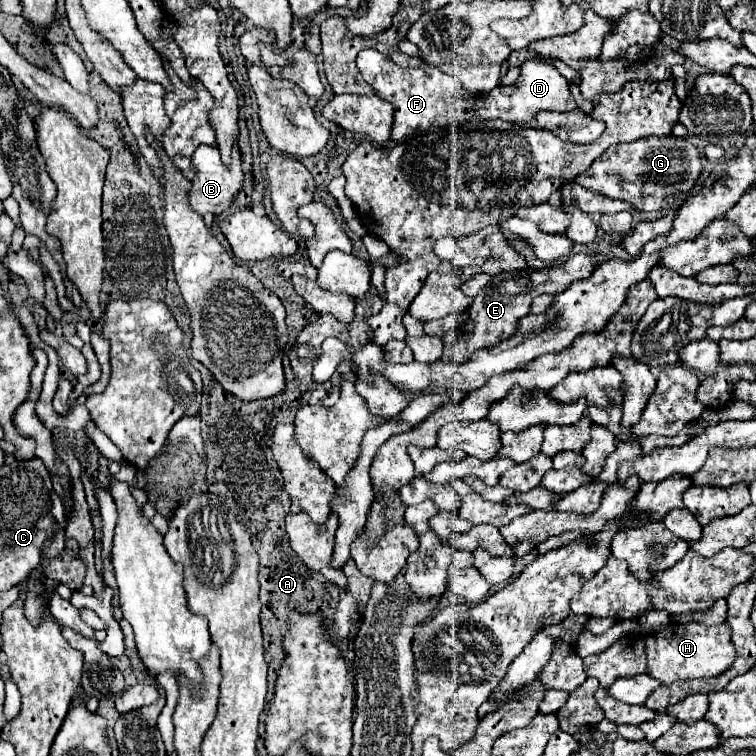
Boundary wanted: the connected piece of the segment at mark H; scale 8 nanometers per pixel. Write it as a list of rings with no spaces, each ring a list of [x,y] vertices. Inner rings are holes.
[[[671,622],[667,628],[661,628],[645,636],[647,644],[647,672],[663,684],[687,678],[711,678],[719,676],[731,668],[735,660],[735,646],[731,640],[731,626],[727,622],[717,626],[705,624],[679,624]]]

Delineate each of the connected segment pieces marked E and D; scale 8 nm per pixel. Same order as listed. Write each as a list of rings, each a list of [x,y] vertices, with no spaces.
[[[613,246],[611,250],[605,250],[599,258],[579,252],[579,254],[573,254],[571,260],[567,260],[561,266],[547,266],[539,270],[529,270],[529,268],[509,270],[509,272],[501,272],[493,276],[493,280],[473,300],[469,308],[469,320],[443,336],[445,346],[443,346],[441,360],[443,362],[467,362],[475,350],[493,348],[495,344],[499,344],[499,340],[505,340],[507,336],[511,336],[511,332],[515,332],[515,328],[519,328],[519,320],[529,314],[531,304],[537,296],[565,292],[573,282],[585,280],[587,276],[591,276],[595,264],[609,260],[609,258],[631,260],[631,256],[621,246]]]
[[[529,60],[521,66],[521,74],[517,82],[509,84],[507,88],[497,86],[487,94],[481,94],[481,112],[477,118],[503,118],[509,122],[531,122],[535,120],[537,112],[569,112],[575,108],[575,100],[569,94],[569,82],[551,66],[543,62]]]

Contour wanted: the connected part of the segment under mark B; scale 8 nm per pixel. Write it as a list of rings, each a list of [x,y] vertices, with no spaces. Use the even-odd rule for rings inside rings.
[[[201,144],[193,158],[191,164],[195,168],[195,174],[191,178],[191,190],[189,190],[189,204],[197,214],[221,214],[229,208],[229,202],[233,200],[233,196],[239,192],[241,182],[243,182],[243,172],[241,172],[241,156],[239,156],[239,148],[235,146],[231,152],[231,164],[223,164],[221,154],[217,150],[217,146],[205,146]]]

